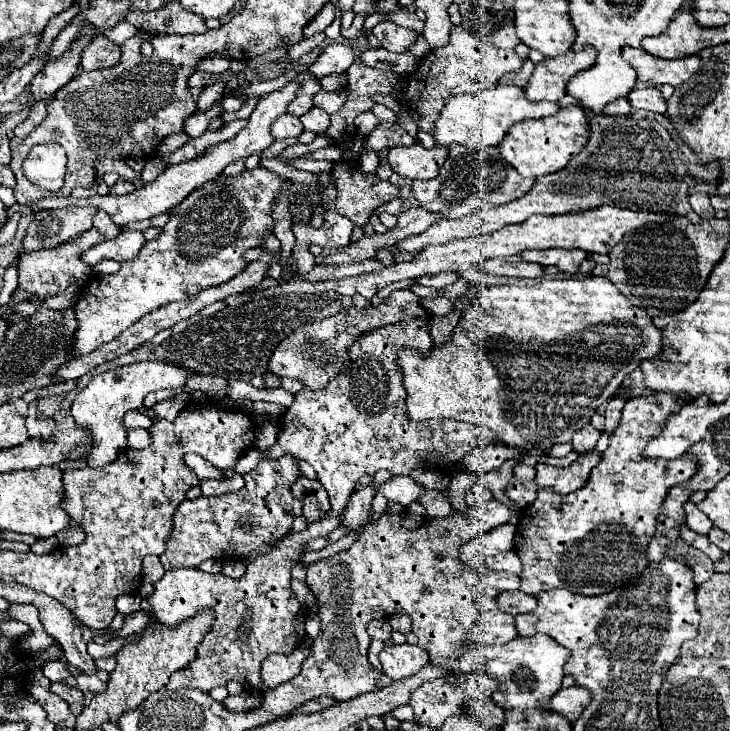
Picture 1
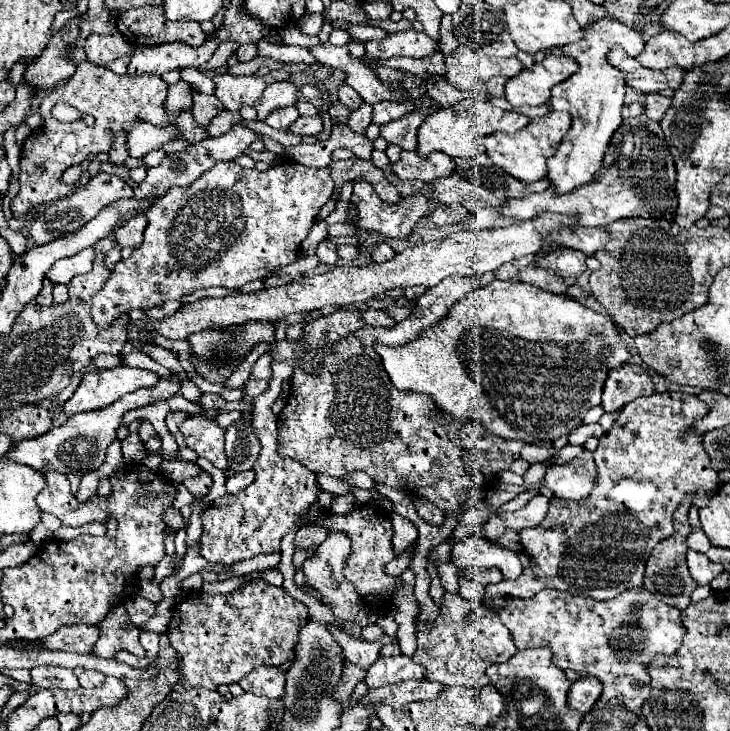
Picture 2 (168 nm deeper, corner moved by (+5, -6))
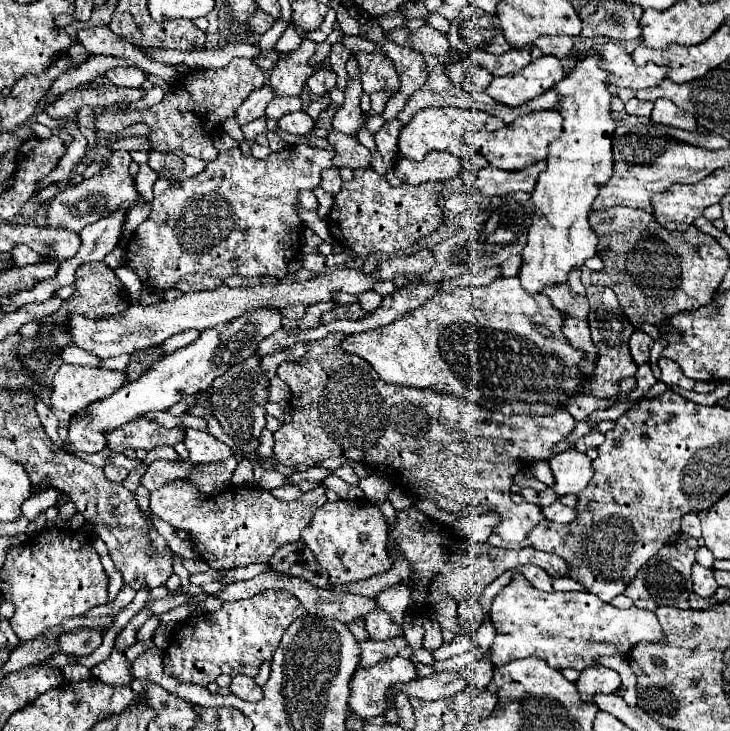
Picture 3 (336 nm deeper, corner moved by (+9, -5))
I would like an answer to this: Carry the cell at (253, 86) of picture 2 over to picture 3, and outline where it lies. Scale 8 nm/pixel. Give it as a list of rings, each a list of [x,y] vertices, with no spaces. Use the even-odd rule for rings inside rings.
[[[234,58],[228,66],[216,70],[188,70],[186,74],[178,76],[174,84],[170,84],[162,102],[148,110],[96,112],[96,130],[114,134],[126,126],[142,122],[150,128],[150,134],[146,138],[152,150],[170,152],[178,148],[188,156],[208,162],[218,156],[218,150],[214,146],[213,131],[222,126],[226,118],[236,116],[238,106],[248,98],[248,94],[252,90],[262,88],[264,84],[266,84],[264,70],[254,60],[246,58]]]

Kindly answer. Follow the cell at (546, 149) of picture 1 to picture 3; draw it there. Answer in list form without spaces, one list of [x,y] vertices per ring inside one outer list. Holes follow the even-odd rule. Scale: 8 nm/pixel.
[[[542,110],[542,112],[530,112],[512,124],[508,124],[504,130],[496,132],[476,132],[472,134],[470,146],[480,152],[492,166],[500,170],[520,170],[524,166],[536,164],[548,156],[548,146],[552,140],[560,138],[562,134],[562,118],[558,110]]]

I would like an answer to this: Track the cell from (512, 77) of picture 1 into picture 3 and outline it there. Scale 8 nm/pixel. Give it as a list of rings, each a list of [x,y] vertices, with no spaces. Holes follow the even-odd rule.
[[[468,68],[466,74],[464,74],[464,80],[462,80],[462,88],[466,92],[484,92],[484,88],[490,84],[492,80],[492,74],[484,68]]]

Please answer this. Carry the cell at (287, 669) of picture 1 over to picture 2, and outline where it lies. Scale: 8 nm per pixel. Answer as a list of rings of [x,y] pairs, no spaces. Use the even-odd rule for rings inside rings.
[[[256,667],[244,679],[240,679],[246,693],[264,695],[268,699],[280,699],[284,695],[284,683],[286,671],[282,667]]]

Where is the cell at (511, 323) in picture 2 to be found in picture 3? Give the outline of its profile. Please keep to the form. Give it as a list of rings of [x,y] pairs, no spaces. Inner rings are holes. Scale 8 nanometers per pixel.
[[[518,276],[498,278],[478,288],[456,288],[450,294],[434,294],[420,308],[404,314],[400,320],[388,326],[346,336],[342,340],[342,348],[348,354],[356,354],[370,362],[376,374],[388,384],[434,388],[502,414],[552,414],[552,410],[564,408],[564,402],[584,384],[584,378],[578,370],[584,354],[574,350],[564,338],[562,314],[552,306],[548,296],[530,296],[520,286]],[[536,326],[544,326],[554,332],[554,338],[540,336]]]

